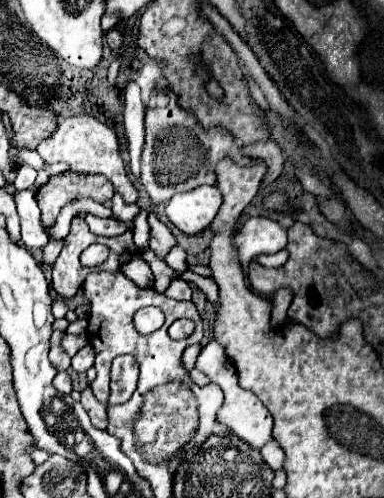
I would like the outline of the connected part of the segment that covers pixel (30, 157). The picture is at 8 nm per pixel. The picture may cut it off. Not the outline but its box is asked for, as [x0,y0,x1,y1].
[17,148,44,171]

